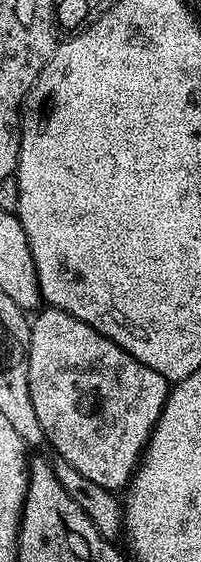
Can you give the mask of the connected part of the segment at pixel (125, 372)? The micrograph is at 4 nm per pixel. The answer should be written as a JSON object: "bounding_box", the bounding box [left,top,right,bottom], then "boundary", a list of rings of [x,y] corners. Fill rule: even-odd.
{"bounding_box":[29,309,170,493],"boundary":[[[45,309],[37,317],[32,320],[29,333],[29,388],[31,405],[35,405],[35,413],[39,413],[48,446],[53,446],[63,461],[75,465],[87,481],[95,481],[95,485],[114,493],[128,488],[145,444],[165,408],[170,384],[155,373],[155,369],[147,369],[122,347],[101,338],[87,324],[65,311]]]}

